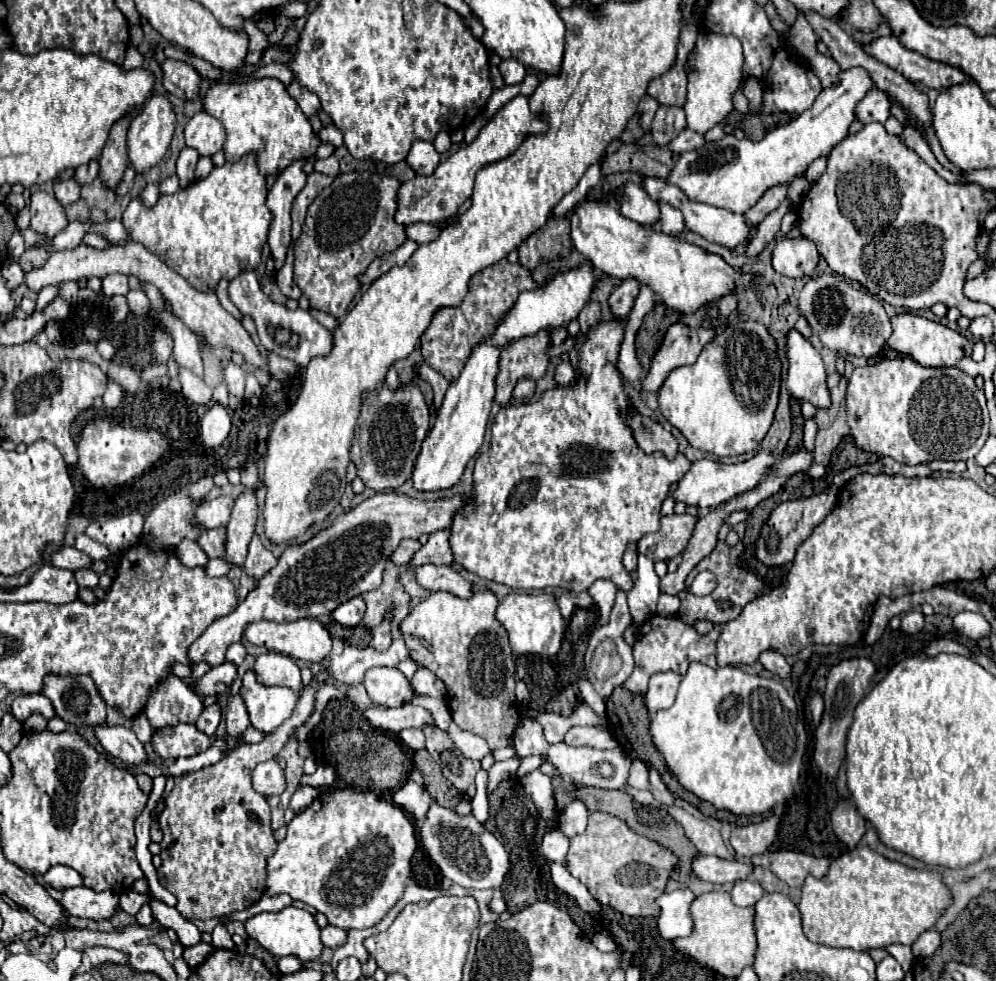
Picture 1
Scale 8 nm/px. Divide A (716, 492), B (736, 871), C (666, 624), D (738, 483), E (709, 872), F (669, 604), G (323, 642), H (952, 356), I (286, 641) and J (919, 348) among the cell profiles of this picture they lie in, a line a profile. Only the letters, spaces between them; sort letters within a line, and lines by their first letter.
A D
B E
C
F
G I
H J

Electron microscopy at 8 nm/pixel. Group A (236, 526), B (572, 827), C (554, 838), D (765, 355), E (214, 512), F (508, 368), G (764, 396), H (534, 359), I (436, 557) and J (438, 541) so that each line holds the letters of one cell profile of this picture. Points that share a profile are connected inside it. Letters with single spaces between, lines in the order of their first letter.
A
B
C
D G
E
F H
I J

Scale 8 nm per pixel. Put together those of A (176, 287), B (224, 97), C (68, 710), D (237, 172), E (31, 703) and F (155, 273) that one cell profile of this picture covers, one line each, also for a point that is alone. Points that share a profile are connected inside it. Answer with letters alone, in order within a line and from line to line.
A F
B
C
D
E

